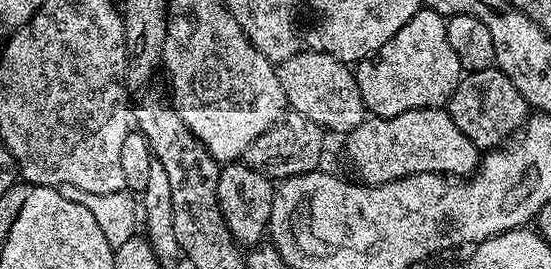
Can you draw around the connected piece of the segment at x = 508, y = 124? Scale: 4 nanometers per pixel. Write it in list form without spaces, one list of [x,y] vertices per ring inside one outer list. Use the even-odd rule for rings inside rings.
[[[496,68],[466,73],[449,98],[447,109],[459,132],[485,152],[505,145],[527,121],[527,107],[523,96],[519,96],[519,88]]]

